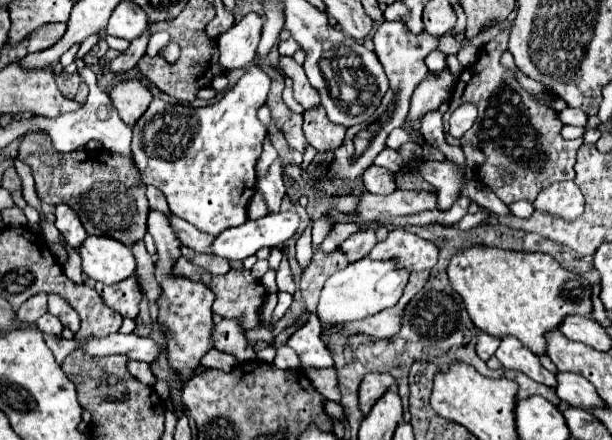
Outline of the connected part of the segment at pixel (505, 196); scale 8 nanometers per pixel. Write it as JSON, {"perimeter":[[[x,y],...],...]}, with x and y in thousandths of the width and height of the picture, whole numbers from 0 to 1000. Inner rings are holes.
{"perimeter":[[[833,66],[817,70],[784,111],[781,134],[755,161],[735,225],[735,248],[725,261],[729,320],[735,330],[778,330],[794,352],[794,370],[784,380],[784,411],[827,466],[850,452],[873,457],[876,439],[892,420],[938,407],[941,343],[951,330],[951,316],[922,320],[915,311],[918,280],[908,257],[889,234],[873,230],[869,216],[850,198],[840,166],[820,152],[817,130],[830,111],[830,80]],[[755,234],[778,239],[781,270],[755,316],[742,316],[732,307],[732,261]]]}

